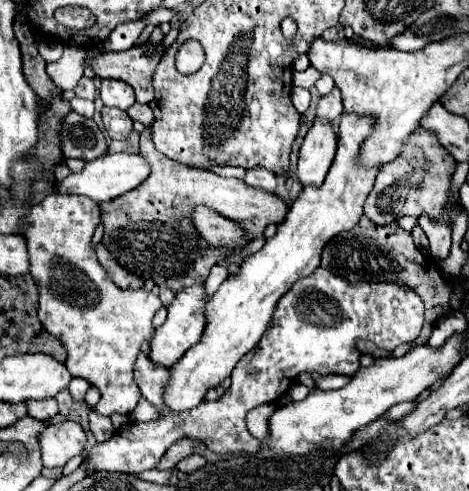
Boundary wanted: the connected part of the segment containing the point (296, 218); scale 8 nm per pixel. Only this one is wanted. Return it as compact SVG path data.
M342 115L338 151L336 151L336 157L332 161L332 167L330 167L322 187L304 187L302 193L298 195L298 199L290 205L284 223L278 225L276 235L266 239L264 247L258 253L250 255L242 263L240 273L230 275L218 287L218 291L212 295L212 299L208 301L208 327L204 329L204 335L202 335L200 343L196 343L196 347L192 347L192 351L188 351L188 355L184 355L184 359L180 359L180 363L174 363L170 367L170 387L166 391L166 403L172 409L186 411L186 409L196 407L204 399L204 395L210 387L220 385L226 377L230 377L236 363L260 343L262 335L270 327L276 303L282 299L282 295L286 295L298 279L310 277L314 273L314 269L320 265L320 255L322 255L324 245L336 233L348 231L358 223L358 219L362 217L362 205L364 205L364 201L368 197L368 191L372 189L372 183L376 179L376 173L378 173L378 171L356 171L356 163L352 163L352 159L356 159L356 155L358 155L360 143L364 141L364 137L368 137L370 123L372 121L364 119L364 117Z

